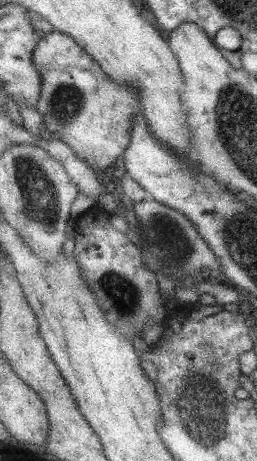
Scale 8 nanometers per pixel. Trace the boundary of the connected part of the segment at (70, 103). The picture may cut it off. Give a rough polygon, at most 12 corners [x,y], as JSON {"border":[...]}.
{"border":[[72,38],[31,59],[43,130],[101,174],[130,141],[137,89]]}

